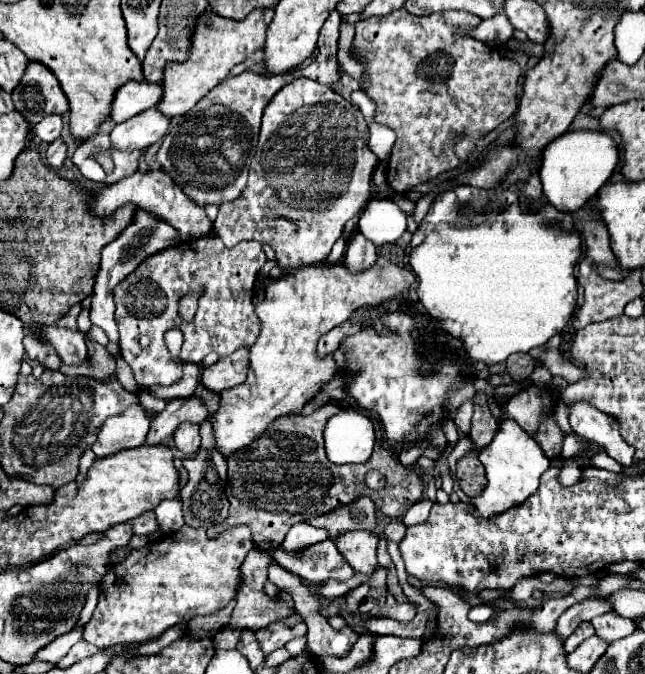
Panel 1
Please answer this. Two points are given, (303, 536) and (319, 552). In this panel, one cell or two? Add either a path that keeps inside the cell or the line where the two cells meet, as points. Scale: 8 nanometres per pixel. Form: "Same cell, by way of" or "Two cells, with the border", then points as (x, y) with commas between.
Two cells, with the border (281, 546), (291, 554), (297, 554), (301, 550), (311, 547), (314, 543), (321, 543), (329, 538)

